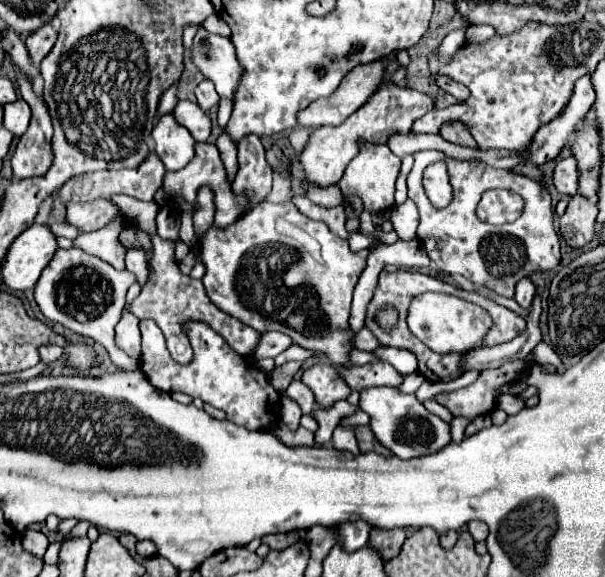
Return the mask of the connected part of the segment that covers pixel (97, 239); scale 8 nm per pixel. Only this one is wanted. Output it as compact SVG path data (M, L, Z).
M118 219L116 223L112 223L112 227L104 227L104 231L82 233L82 235L78 235L76 239L58 237L58 243L60 243L60 247L64 247L64 249L80 247L82 251L100 257L102 261L110 263L112 267L124 269L126 249L122 247L122 243L120 243L120 239L118 239L120 227L122 227L122 221Z

